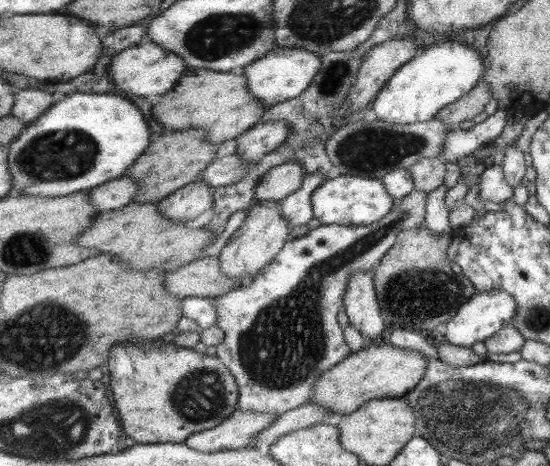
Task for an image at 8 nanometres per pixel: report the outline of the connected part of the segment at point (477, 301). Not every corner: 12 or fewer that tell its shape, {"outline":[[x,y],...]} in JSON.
{"outline":[[473,294],[445,325],[445,340],[470,348],[511,324],[514,298]]}

